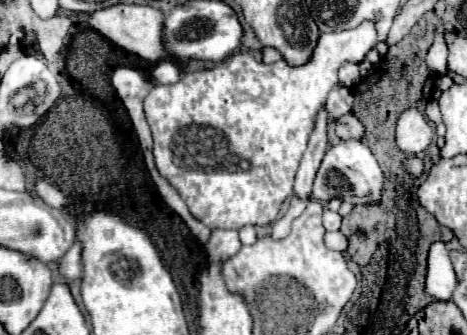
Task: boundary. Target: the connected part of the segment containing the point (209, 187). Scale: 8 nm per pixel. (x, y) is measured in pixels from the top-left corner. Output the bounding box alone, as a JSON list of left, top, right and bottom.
[145,21,377,229]

